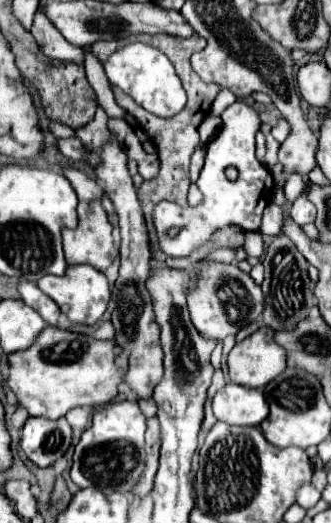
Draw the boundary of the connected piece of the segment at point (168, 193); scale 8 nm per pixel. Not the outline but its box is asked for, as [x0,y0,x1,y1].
[119,37,221,225]

